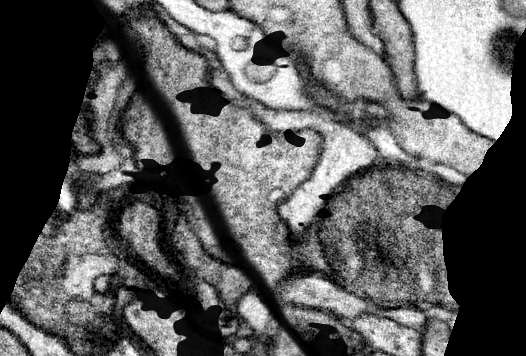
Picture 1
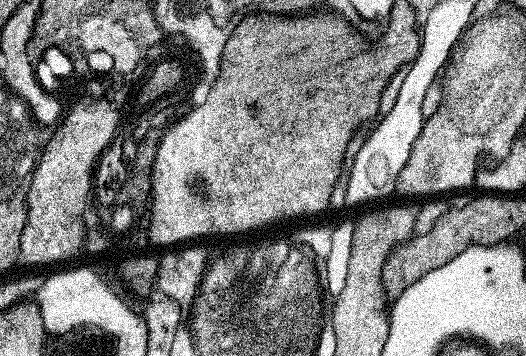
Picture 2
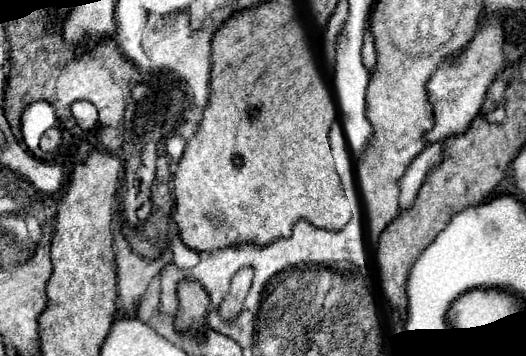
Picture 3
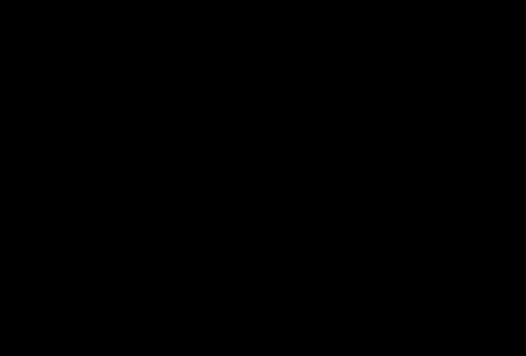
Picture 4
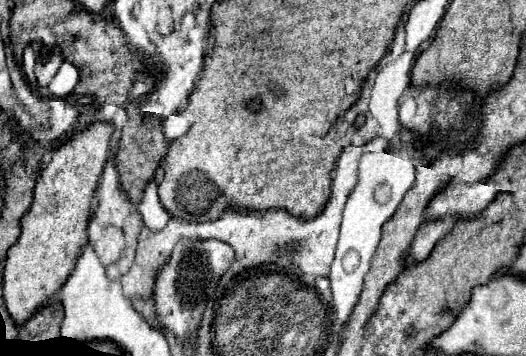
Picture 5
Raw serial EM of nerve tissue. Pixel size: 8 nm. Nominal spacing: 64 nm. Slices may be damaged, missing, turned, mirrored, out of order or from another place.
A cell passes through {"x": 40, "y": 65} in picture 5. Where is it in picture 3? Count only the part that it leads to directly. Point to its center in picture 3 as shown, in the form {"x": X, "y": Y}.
{"x": 51, "y": 139}

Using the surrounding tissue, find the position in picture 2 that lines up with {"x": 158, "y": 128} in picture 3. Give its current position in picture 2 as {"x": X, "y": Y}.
{"x": 160, "y": 98}

